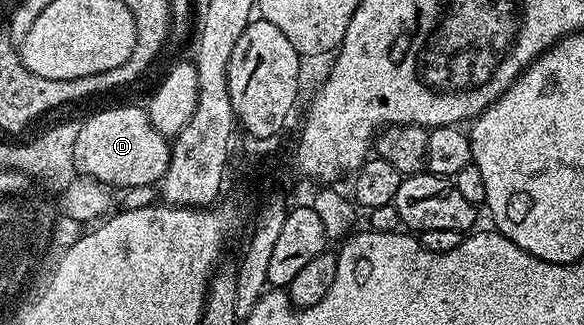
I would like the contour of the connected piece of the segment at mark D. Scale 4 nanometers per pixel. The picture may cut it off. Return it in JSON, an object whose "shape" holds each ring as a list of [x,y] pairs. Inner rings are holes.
{"shape":[[[108,105],[103,112],[88,117],[86,130],[79,133],[75,158],[79,158],[79,167],[83,171],[105,186],[154,187],[169,168],[171,148],[168,139],[157,128],[153,128],[142,105]]]}

